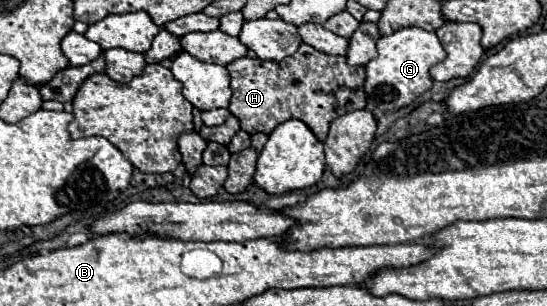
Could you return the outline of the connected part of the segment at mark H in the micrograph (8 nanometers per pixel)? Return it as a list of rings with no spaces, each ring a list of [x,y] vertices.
[[[302,43],[298,51],[282,61],[262,61],[256,57],[240,57],[226,65],[232,81],[230,113],[240,119],[240,127],[246,133],[272,133],[276,125],[288,119],[304,121],[314,135],[324,141],[330,121],[342,113],[364,109],[366,71],[360,65],[348,65],[346,57],[334,57]]]

